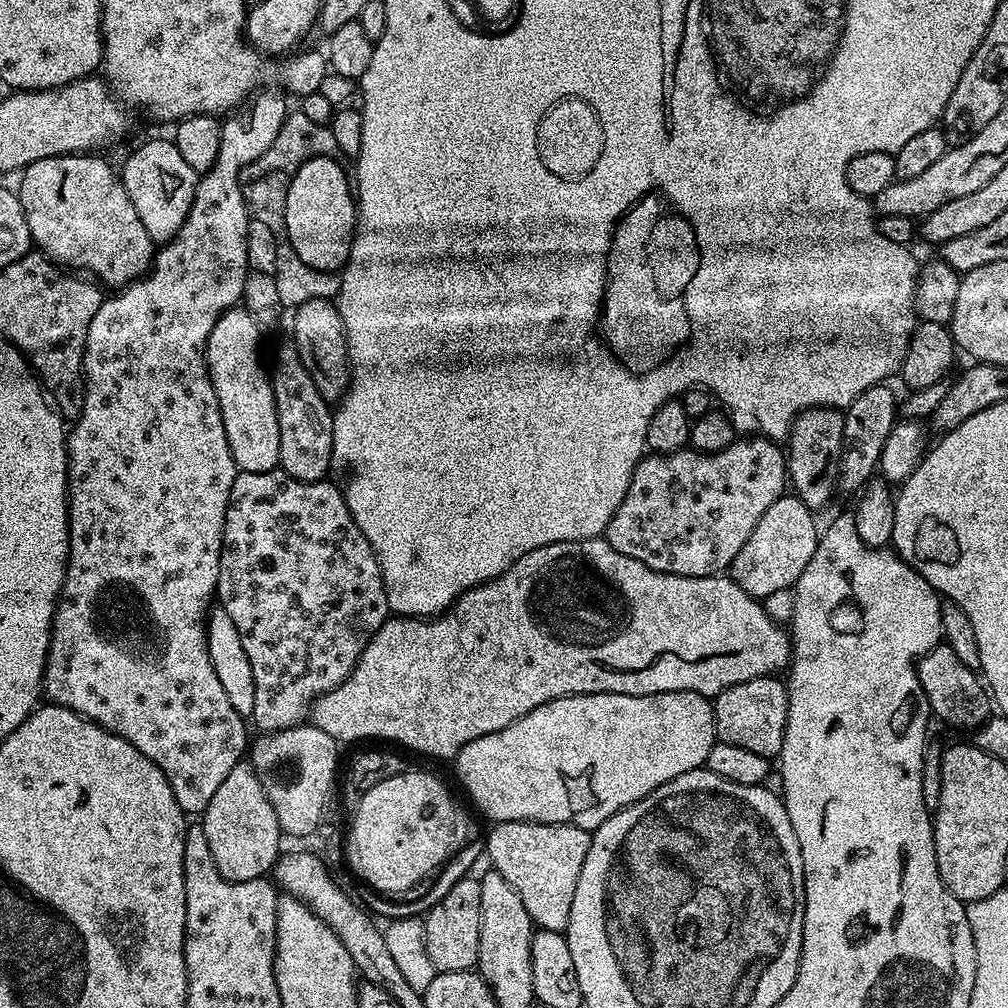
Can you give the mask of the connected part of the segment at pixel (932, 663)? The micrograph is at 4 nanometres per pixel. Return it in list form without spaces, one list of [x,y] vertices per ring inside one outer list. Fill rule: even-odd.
[[[943,642],[931,648],[921,656],[917,665],[916,673],[922,682],[922,690],[928,699],[928,707],[931,715],[940,720],[945,720],[952,728],[975,729],[985,724],[989,716],[994,712],[994,701],[977,669],[966,666],[954,650]]]

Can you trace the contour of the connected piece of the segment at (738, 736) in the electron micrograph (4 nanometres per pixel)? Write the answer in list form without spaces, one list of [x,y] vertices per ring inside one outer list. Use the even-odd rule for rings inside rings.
[[[769,674],[730,686],[714,698],[716,735],[723,743],[743,746],[769,758],[779,757],[788,717],[788,689],[783,679]]]

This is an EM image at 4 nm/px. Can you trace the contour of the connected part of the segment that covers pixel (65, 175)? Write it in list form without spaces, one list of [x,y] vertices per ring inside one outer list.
[[[69,154],[66,156],[51,156],[35,160],[19,173],[20,188],[18,195],[20,205],[26,214],[28,229],[32,235],[32,243],[43,252],[49,260],[74,270],[74,262],[86,262],[88,252],[98,252],[98,242],[106,242],[106,234],[110,226],[114,226],[114,218],[132,214],[134,202],[130,202],[130,194],[126,194],[123,179],[112,173],[112,168],[104,160],[99,160],[96,154]]]

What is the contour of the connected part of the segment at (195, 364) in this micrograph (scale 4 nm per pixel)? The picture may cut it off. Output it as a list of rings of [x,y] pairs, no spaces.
[[[260,90],[255,93],[254,99],[251,101],[252,109],[249,110],[248,116],[223,121],[220,129],[218,158],[214,162],[212,171],[205,172],[199,177],[196,197],[192,203],[188,220],[182,226],[182,230],[178,230],[176,238],[163,245],[155,253],[152,267],[139,280],[125,284],[123,288],[112,294],[109,300],[108,297],[101,299],[98,310],[88,327],[84,343],[82,369],[84,408],[76,417],[66,436],[70,485],[68,522],[84,520],[84,524],[76,524],[76,528],[108,528],[108,532],[100,532],[100,540],[108,540],[108,536],[112,536],[112,540],[108,540],[108,544],[96,544],[96,540],[92,540],[92,544],[88,544],[88,548],[84,548],[84,544],[73,544],[69,540],[68,551],[76,548],[76,556],[80,556],[80,560],[84,560],[84,552],[120,552],[120,540],[124,540],[124,536],[128,536],[128,540],[132,540],[132,552],[128,552],[128,572],[120,572],[120,576],[128,576],[128,592],[124,592],[124,580],[120,580],[120,608],[124,608],[124,596],[128,596],[128,616],[124,616],[124,612],[120,612],[120,616],[116,616],[116,620],[112,620],[112,624],[108,624],[108,612],[104,612],[104,608],[108,608],[108,604],[96,604],[96,608],[92,608],[92,604],[88,604],[88,608],[84,608],[84,604],[76,604],[76,600],[80,600],[80,596],[76,596],[76,592],[68,592],[68,588],[62,586],[60,598],[56,602],[56,614],[52,617],[52,644],[48,647],[48,661],[44,667],[42,692],[45,697],[48,696],[47,699],[51,703],[61,704],[64,708],[74,710],[79,716],[85,716],[87,720],[102,725],[106,730],[126,738],[126,742],[130,742],[135,748],[142,750],[142,754],[146,754],[146,758],[150,758],[150,762],[154,762],[166,774],[166,778],[174,790],[174,798],[178,798],[178,806],[186,814],[192,814],[192,812],[203,814],[210,798],[214,798],[218,786],[222,786],[226,774],[230,774],[230,770],[234,770],[234,766],[241,763],[243,756],[240,755],[243,752],[245,755],[250,744],[250,735],[248,736],[247,730],[244,729],[245,717],[240,716],[238,710],[234,710],[234,706],[230,706],[230,698],[226,698],[226,690],[222,690],[222,682],[218,682],[218,674],[214,672],[214,666],[210,662],[208,653],[206,609],[213,603],[216,584],[220,580],[220,551],[224,541],[226,510],[238,469],[230,454],[230,446],[226,442],[222,410],[218,406],[218,398],[212,385],[212,375],[208,372],[206,353],[208,339],[212,336],[218,318],[223,316],[228,309],[237,307],[243,301],[246,278],[250,271],[248,263],[250,213],[245,189],[242,184],[240,188],[240,180],[236,175],[243,170],[244,164],[247,166],[256,164],[270,150],[271,143],[278,136],[279,128],[283,126],[284,120],[290,113],[290,106],[284,101],[285,93],[283,91],[281,91],[282,93],[264,91]]]

